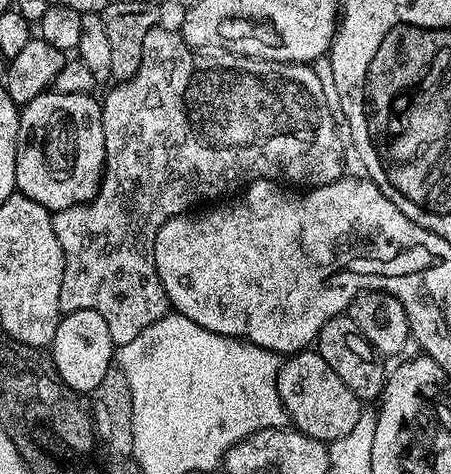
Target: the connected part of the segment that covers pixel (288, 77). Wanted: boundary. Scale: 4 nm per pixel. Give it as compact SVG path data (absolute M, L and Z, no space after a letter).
M156 26L156 27L154 27L154 28L151 28L151 29L150 29L150 30L149 30L149 34L147 34L147 35L146 35L146 36L145 36L145 46L144 46L144 47L143 47L143 57L142 57L142 58L141 58L141 66L140 66L140 67L139 67L139 69L138 69L138 70L137 70L137 74L136 74L136 75L135 75L135 79L134 79L134 80L132 80L132 81L130 81L130 84L129 84L129 85L128 85L128 86L115 86L115 89L113 89L113 90L112 90L112 92L111 92L111 93L109 93L109 94L108 94L108 96L107 96L107 97L105 97L105 98L104 98L104 97L102 97L102 100L101 100L101 107L102 107L102 110L103 110L103 129L104 129L104 130L105 130L105 154L106 154L106 155L107 155L107 163L106 163L106 165L105 165L105 167L104 167L104 170L103 170L103 181L102 181L102 182L100 182L100 183L99 183L99 190L98 190L98 192L96 192L96 193L95 193L95 196L94 196L94 197L93 197L93 199L92 199L92 200L88 200L88 201L87 201L87 203L85 203L85 204L78 204L78 205L77 205L77 206L73 206L73 207L72 207L72 208L60 208L60 209L58 209L58 211L56 211L56 212L55 212L55 213L54 213L54 215L52 215L52 218L51 218L51 221L52 221L52 222L53 222L53 234L57 234L57 242L61 242L61 254L62 254L62 255L63 255L63 277L62 277L62 278L61 278L61 298L60 298L60 299L59 299L59 311L60 311L60 313L63 313L63 314L66 314L66 313L68 313L68 312L76 312L76 311L77 311L77 310L89 310L89 309L90 309L90 308L95 308L95 309L96 309L96 310L97 310L97 314L101 314L101 318L105 318L105 322L106 322L106 323L107 323L107 325L108 325L108 326L109 326L109 334L110 334L110 335L111 335L111 337L112 337L112 338L113 338L113 342L114 342L114 343L115 343L115 345L117 345L117 346L118 346L118 345L121 345L121 344L124 344L124 343L125 343L125 342L131 342L131 341L132 341L132 340L133 340L133 338L137 338L137 334L141 334L141 330L145 330L145 329L146 329L146 328L147 328L147 327L148 327L148 326L149 326L149 325L151 325L151 324L152 324L152 323L153 323L153 322L157 322L157 321L158 321L158 320L159 320L159 319L161 319L161 318L162 318L162 317L163 317L163 316L166 316L166 315L168 315L168 312L169 312L169 301L168 301L168 299L167 299L167 296L166 296L166 294L165 294L165 293L163 293L163 283L162 283L162 282L161 282L161 278L160 278L160 277L159 277L159 275L158 275L158 274L157 274L157 266L156 266L156 265L155 265L155 243L156 243L156 242L157 242L157 234L158 234L158 233L159 233L159 231L160 231L160 230L161 230L161 226L162 226L162 225L163 225L163 224L164 224L164 223L165 223L165 221L167 221L167 220L171 220L171 219L172 219L172 218L174 218L174 216L181 216L181 215L184 215L184 213L186 213L186 212L187 212L187 211L188 211L188 210L191 210L191 209L194 209L194 208L195 208L195 207L196 207L196 206L199 206L199 205L195 205L195 206L194 206L194 204L199 204L199 203L201 203L201 202L202 202L202 200L211 200L211 201L207 201L207 202L215 202L215 201L218 201L218 200L219 200L219 199L220 199L220 198L223 198L223 197L219 197L219 198L218 198L218 196L223 196L223 195L225 195L225 194L226 194L226 192L231 192L231 193L230 193L230 194L235 194L235 193L238 193L238 192L239 192L239 191L240 191L240 190L242 190L242 189L244 189L244 188L246 188L246 187L247 187L247 185L248 185L248 184L252 184L252 183L253 183L253 182L254 182L254 180L274 180L274 181L278 181L278 180L280 180L280 181L283 181L283 182L291 182L291 181L287 181L287 180L311 180L311 181L307 181L307 182L310 182L310 183L311 183L311 184L312 184L312 185L317 185L317 184L328 184L328 183L329 183L329 182L333 182L333 181L334 181L334 180L337 180L337 179L339 179L339 177L340 177L340 176L342 176L342 175L344 175L344 172L345 172L345 165L344 165L344 163L343 163L343 149L344 149L344 147L345 147L345 146L344 146L344 144L342 144L342 142L341 142L341 141L339 141L339 133L340 133L340 129L339 129L339 128L338 128L338 127L336 127L336 128L335 128L335 116L336 116L336 113L335 113L335 112L334 112L334 111L333 111L333 110L332 110L332 109L331 109L331 107L330 107L330 106L329 106L329 102L328 102L328 101L327 101L327 95L326 95L326 94L325 94L325 90L321 90L321 78L317 78L317 74L316 74L316 73L315 73L315 69L314 69L314 67L311 67L311 66L308 66L308 65L306 65L306 64L286 64L286 63L285 63L285 62L277 62L277 61L276 61L276 60L254 60L254 59L253 59L253 58L249 58L249 57L248 57L248 56L237 56L237 55L235 55L235 53L234 53L234 52L227 52L227 51L224 51L224 50L223 50L223 51L220 51L220 52L217 52L217 53L215 53L215 54L217 54L217 55L215 55L215 56L209 56L209 55L207 55L207 52L206 52L206 51L203 51L203 50L194 50L194 49L193 49L193 48L192 48L192 46L191 46L191 45L190 45L190 44L188 44L188 43L187 43L187 41L186 41L186 40L184 40L184 38L183 38L183 33L182 33L182 31L179 31L179 30L176 30L176 29L175 29L175 32L174 32L174 30L173 30L173 29L171 29L171 28L162 28L162 26Z

